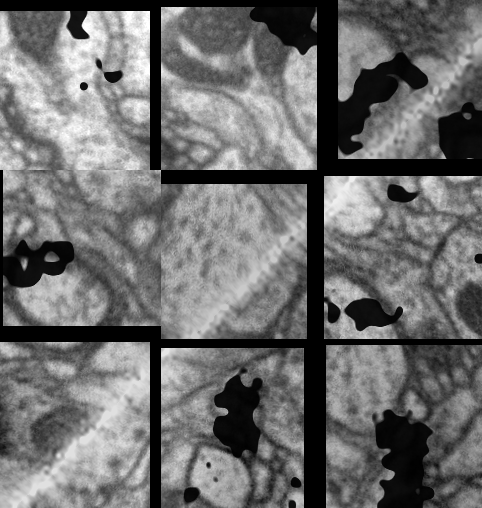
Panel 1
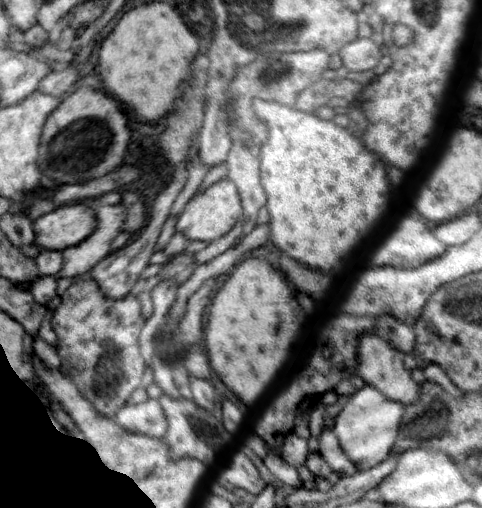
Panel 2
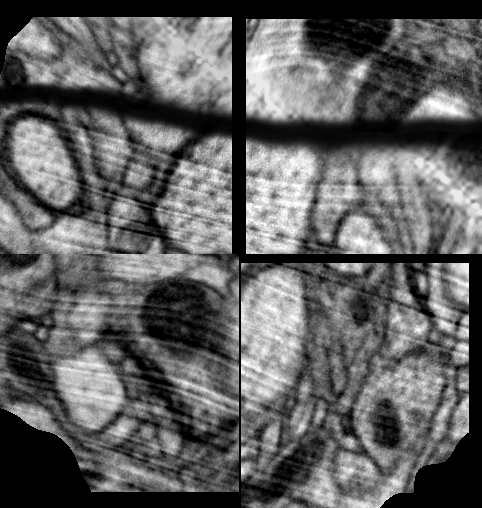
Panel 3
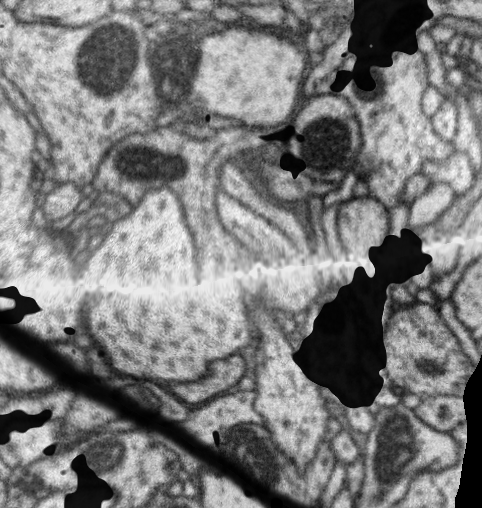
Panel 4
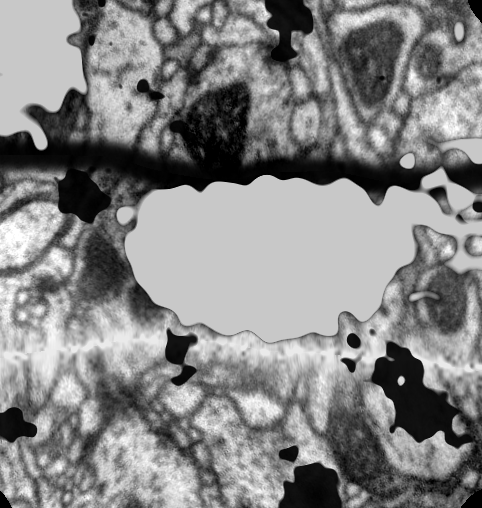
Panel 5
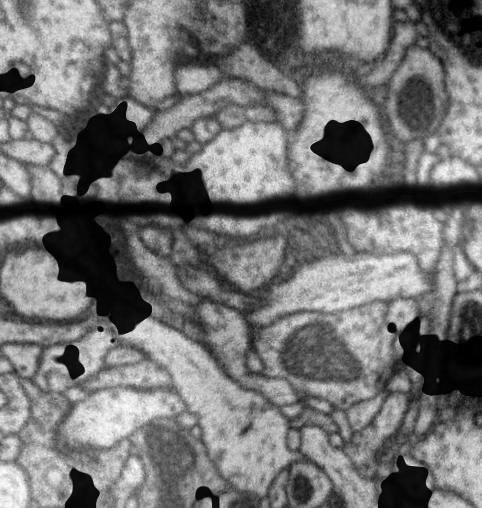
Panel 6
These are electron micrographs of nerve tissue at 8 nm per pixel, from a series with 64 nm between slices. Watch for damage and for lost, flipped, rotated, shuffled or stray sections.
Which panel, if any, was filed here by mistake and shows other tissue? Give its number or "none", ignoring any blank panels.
none

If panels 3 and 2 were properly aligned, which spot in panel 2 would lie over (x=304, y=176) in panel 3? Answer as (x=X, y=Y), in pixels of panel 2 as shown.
(x=270, y=162)

